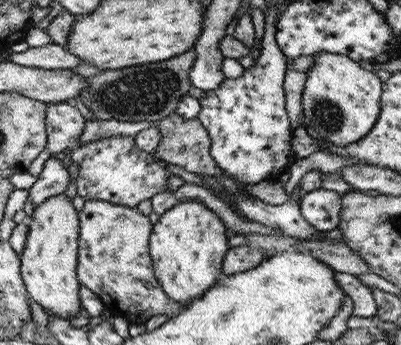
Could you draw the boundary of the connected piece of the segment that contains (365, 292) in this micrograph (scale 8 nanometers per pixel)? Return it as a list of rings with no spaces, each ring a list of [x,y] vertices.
[[[334,270],[340,287],[353,300],[353,313],[363,318],[376,317],[377,303],[375,302],[372,288],[363,284],[355,275]]]

